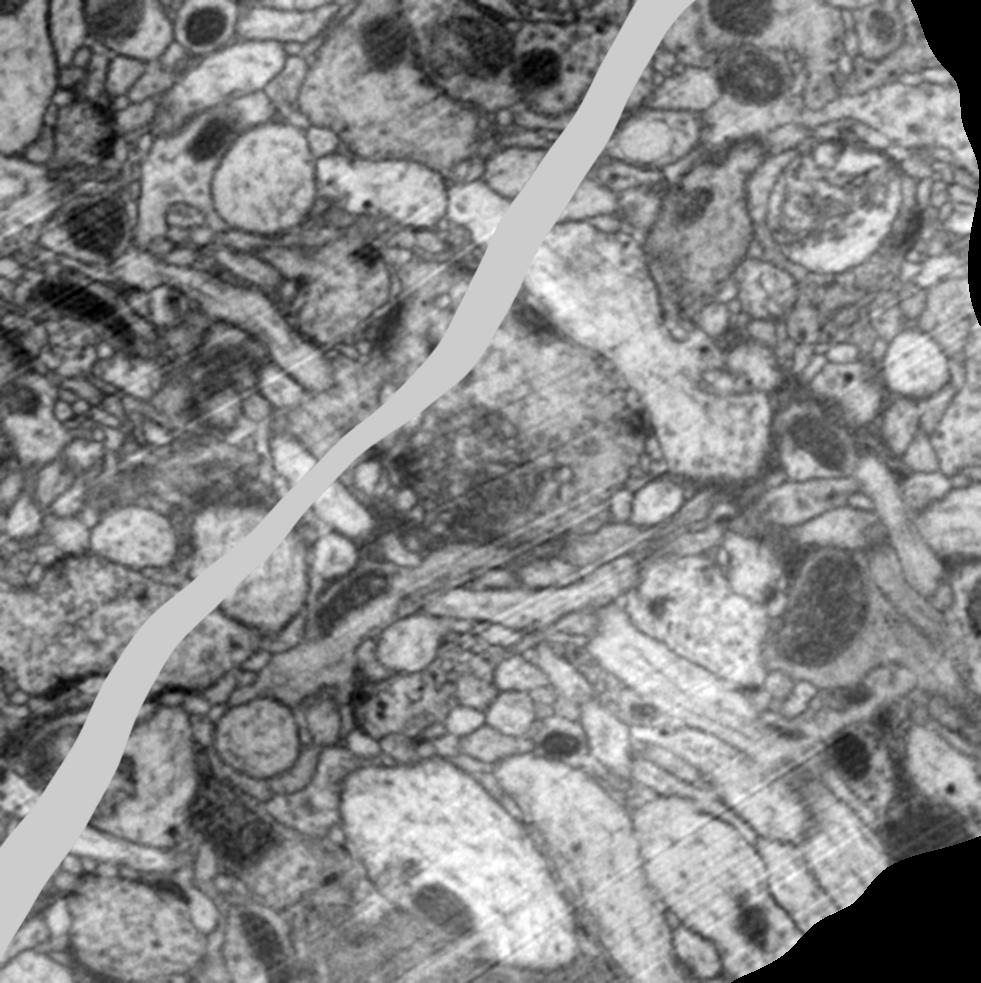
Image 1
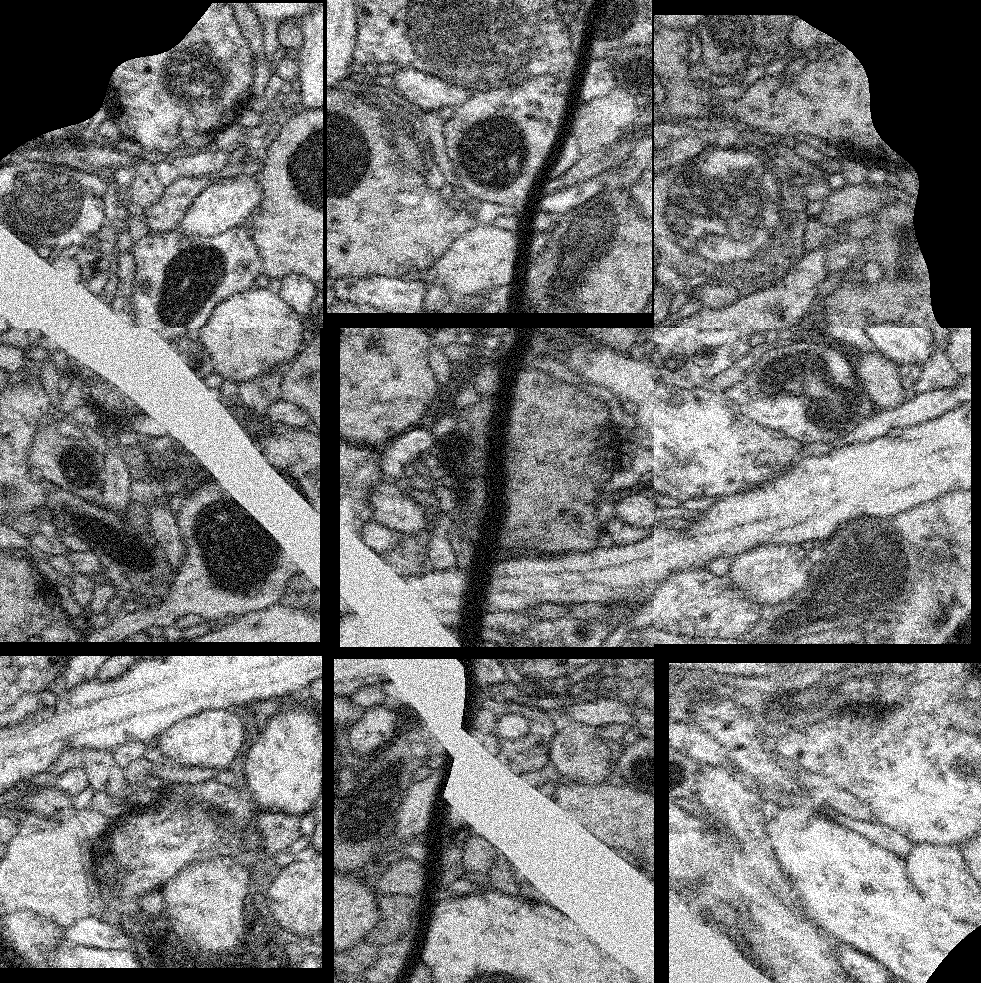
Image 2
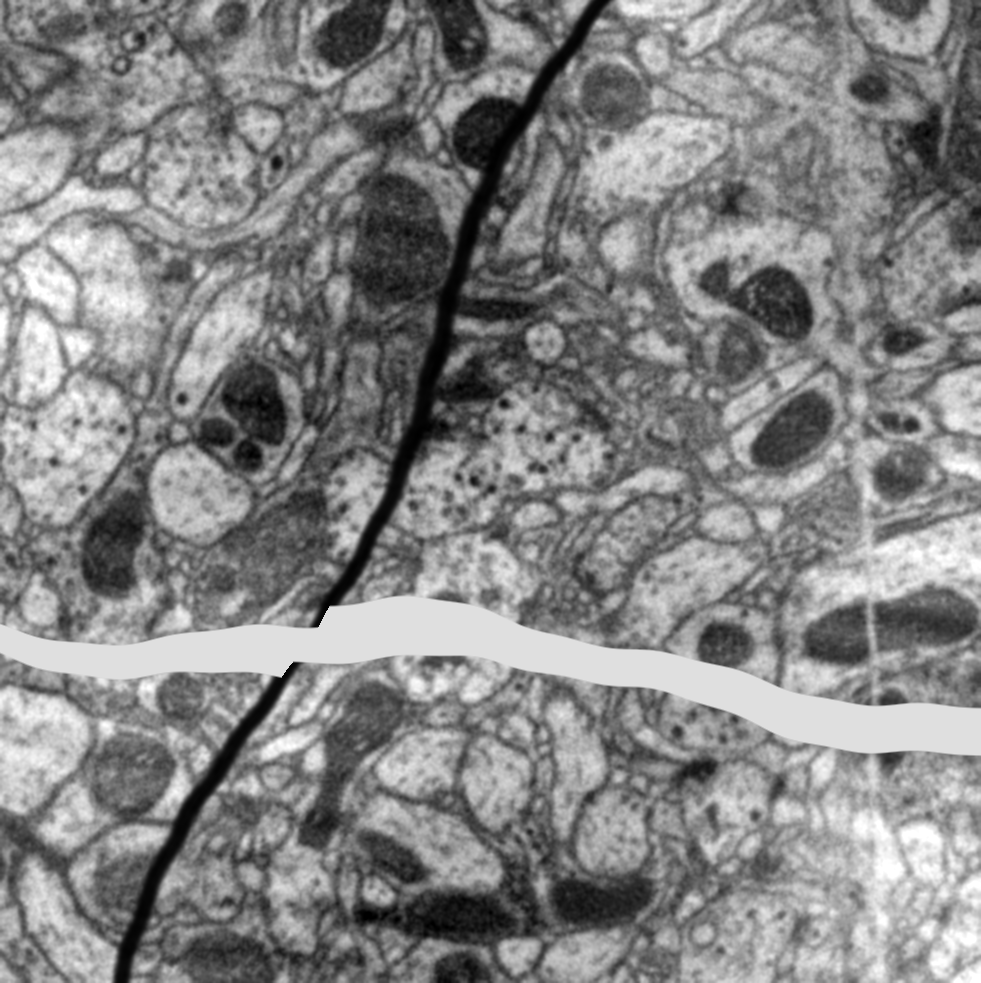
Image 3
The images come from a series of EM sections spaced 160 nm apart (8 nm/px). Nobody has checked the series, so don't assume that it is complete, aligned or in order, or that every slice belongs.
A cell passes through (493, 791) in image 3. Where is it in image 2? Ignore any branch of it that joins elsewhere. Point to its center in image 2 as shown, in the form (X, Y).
(284, 770)

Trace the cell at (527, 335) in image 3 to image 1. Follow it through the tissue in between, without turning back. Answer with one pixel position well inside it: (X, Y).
(655, 503)

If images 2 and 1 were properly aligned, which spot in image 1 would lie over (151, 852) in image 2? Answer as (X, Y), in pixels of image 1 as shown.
(76, 631)

